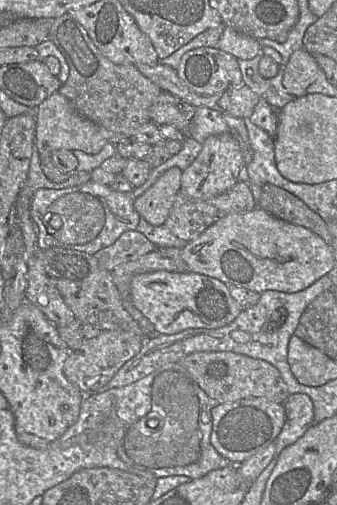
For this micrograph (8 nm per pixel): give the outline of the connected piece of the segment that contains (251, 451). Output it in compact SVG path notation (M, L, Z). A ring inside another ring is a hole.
M244 398L235 402L219 403L211 410L210 442L230 464L240 464L275 442L286 421L284 406L266 398Z

